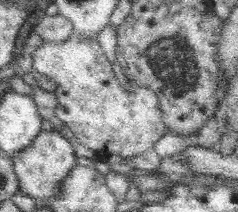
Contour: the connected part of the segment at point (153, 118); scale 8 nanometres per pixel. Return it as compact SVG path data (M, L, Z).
M73 36L60 43L42 42L33 51L32 69L52 78L58 87L55 90L59 104L56 108L56 115L75 134L78 142L93 150L105 150L108 155L131 158L141 152L153 148L169 128L164 123L164 112L157 93L150 88L134 85L131 82L123 85L115 76L115 68L110 58L107 58L104 48L97 39Z

